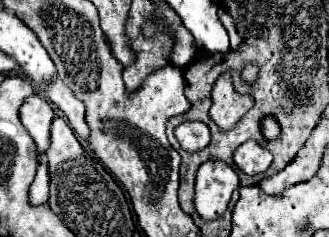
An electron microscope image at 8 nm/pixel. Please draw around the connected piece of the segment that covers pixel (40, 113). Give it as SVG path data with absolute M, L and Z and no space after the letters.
M31 96L21 106L21 124L25 126L25 130L33 138L33 142L37 146L37 158L39 160L43 160L45 152L47 152L47 146L51 140L49 132L51 132L53 118L55 118L53 108L49 106L49 102L45 98Z

